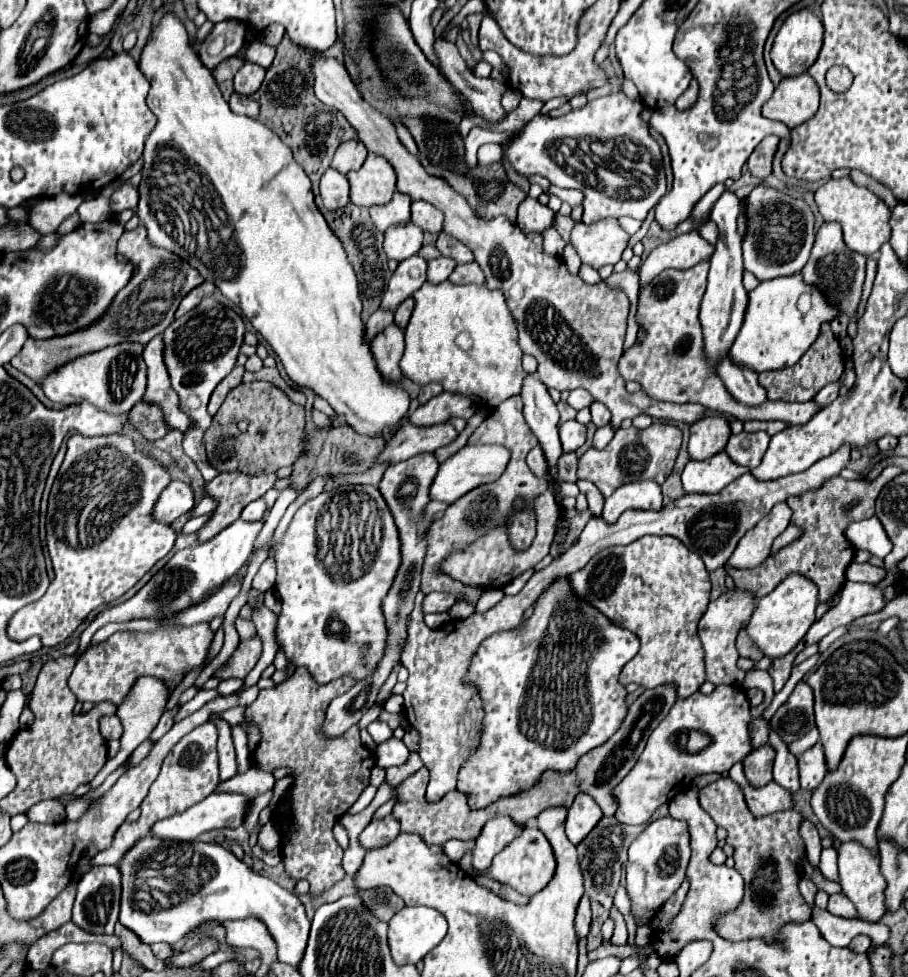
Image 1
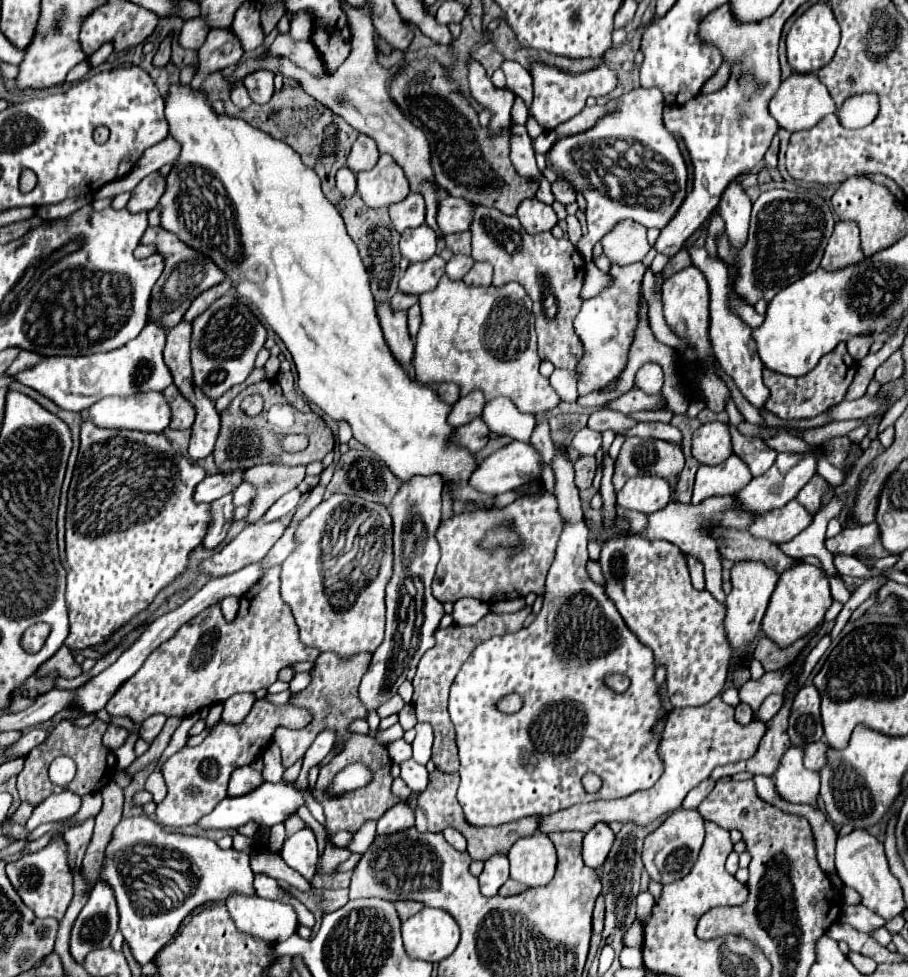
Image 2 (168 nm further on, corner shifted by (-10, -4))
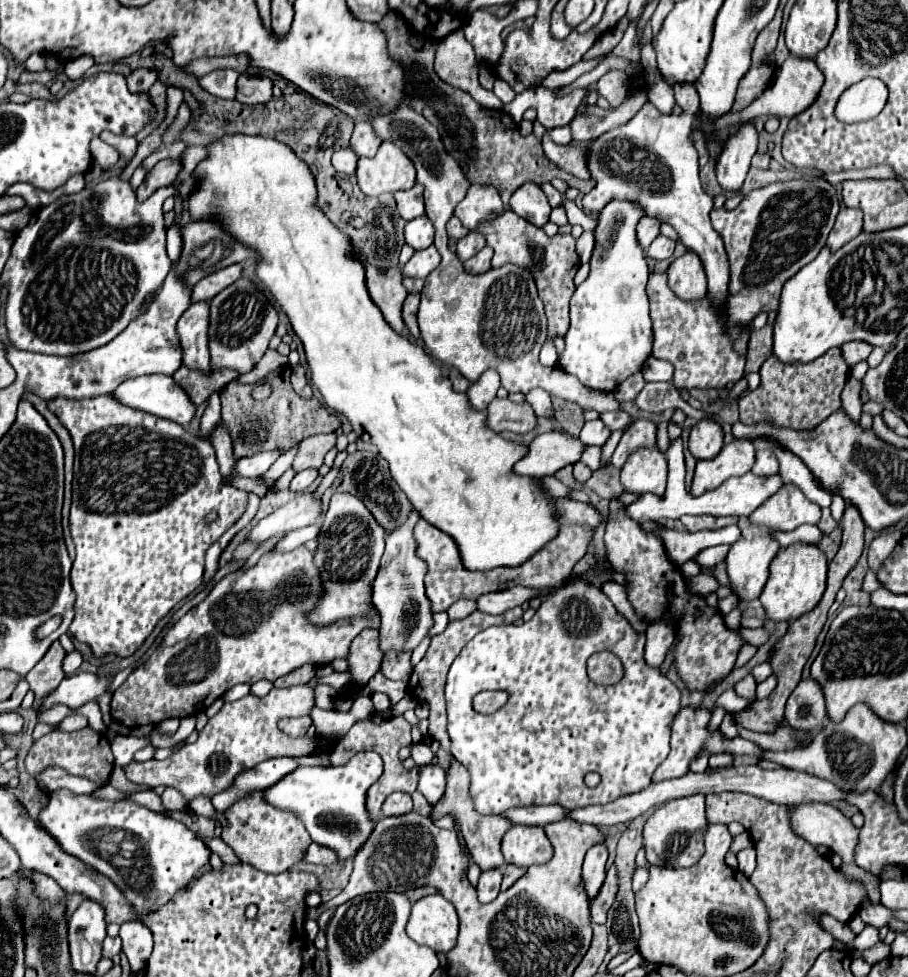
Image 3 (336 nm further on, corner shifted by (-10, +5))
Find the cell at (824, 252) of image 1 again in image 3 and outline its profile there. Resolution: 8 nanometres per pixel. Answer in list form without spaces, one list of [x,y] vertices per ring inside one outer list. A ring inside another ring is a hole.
[[[840,209],[834,229],[828,235],[828,247],[830,251],[838,251],[842,245],[846,245],[850,239],[854,239],[862,231],[862,211],[858,209]]]

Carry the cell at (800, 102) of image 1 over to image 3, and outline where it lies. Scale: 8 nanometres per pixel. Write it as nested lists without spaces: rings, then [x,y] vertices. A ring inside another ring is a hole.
[[[788,57],[780,67],[778,73],[774,75],[772,83],[768,85],[768,89],[744,111],[738,113],[727,113],[715,121],[715,129],[718,130],[727,125],[736,125],[740,121],[748,121],[760,115],[774,115],[774,117],[796,117],[802,111],[806,111],[818,97],[820,89],[824,85],[824,75],[822,71],[816,67],[814,59],[800,59],[800,57]]]

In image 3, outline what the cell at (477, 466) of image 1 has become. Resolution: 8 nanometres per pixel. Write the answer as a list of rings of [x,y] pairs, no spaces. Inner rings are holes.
[[[550,431],[536,435],[528,445],[528,453],[514,463],[514,473],[528,477],[554,475],[558,469],[580,459],[584,443],[576,437]]]

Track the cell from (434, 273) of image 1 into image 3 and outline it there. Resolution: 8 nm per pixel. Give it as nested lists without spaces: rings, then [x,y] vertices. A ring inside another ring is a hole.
[[[470,231],[466,237],[462,237],[458,243],[456,243],[456,255],[460,261],[468,261],[472,255],[476,255],[482,247],[484,247],[484,239],[478,231]]]

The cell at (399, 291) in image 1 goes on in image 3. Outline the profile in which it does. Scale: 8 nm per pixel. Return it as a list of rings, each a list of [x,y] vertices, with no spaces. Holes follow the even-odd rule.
[[[430,245],[428,249],[416,251],[412,255],[412,259],[406,265],[402,265],[402,273],[404,273],[404,277],[426,279],[438,265],[440,265],[440,253],[434,245]]]

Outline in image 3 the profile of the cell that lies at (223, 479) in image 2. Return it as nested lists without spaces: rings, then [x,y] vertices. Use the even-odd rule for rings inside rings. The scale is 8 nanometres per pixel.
[[[264,451],[264,453],[258,453],[254,457],[244,457],[244,459],[238,459],[232,467],[232,473],[228,477],[222,479],[222,483],[232,483],[234,477],[258,477],[262,475],[272,463],[274,459],[278,457],[280,453],[278,451]]]

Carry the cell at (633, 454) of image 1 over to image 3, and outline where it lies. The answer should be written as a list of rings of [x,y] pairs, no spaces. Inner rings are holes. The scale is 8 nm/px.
[[[634,421],[632,427],[628,431],[624,431],[610,463],[616,469],[620,469],[626,463],[626,459],[642,447],[648,447],[648,449],[656,447],[656,425],[650,421]]]

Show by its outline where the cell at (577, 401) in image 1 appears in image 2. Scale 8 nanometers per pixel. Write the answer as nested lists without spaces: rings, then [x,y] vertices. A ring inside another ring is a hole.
[[[632,388],[628,394],[610,402],[606,408],[622,412],[622,414],[632,414],[638,410],[662,410],[666,408],[666,398],[662,392],[650,396],[650,394],[644,394],[640,388]]]

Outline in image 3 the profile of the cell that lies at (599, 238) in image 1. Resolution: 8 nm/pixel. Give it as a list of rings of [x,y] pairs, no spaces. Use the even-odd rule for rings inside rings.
[[[642,217],[642,219],[638,221],[636,239],[638,239],[638,245],[640,245],[642,249],[646,249],[646,247],[656,239],[656,235],[660,233],[658,227],[660,227],[660,221],[650,219],[650,217]]]

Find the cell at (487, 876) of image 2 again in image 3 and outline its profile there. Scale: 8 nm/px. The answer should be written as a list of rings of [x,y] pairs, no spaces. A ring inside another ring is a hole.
[[[500,867],[482,871],[478,887],[476,887],[478,889],[478,899],[482,903],[494,901],[498,897],[498,893],[500,893],[500,881],[502,881],[502,869]]]

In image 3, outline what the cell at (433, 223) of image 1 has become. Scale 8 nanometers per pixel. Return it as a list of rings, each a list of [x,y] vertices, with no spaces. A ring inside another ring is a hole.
[[[470,185],[466,197],[456,205],[454,215],[462,221],[464,227],[476,229],[476,223],[482,219],[490,219],[492,215],[500,215],[506,207],[498,191],[490,185]]]

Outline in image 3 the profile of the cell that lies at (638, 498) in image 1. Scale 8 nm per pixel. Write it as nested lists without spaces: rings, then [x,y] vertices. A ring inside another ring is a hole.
[[[654,447],[630,455],[630,459],[622,467],[620,481],[624,489],[630,493],[662,495],[666,489],[666,475],[668,475],[666,457]]]

